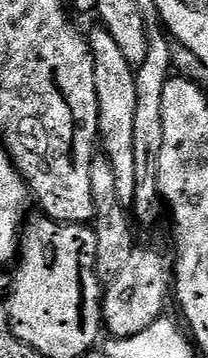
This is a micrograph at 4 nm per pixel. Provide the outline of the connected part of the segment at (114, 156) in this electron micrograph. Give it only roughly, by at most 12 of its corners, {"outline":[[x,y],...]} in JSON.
{"outline":[[104,27],[88,32],[99,147],[125,208],[135,197],[137,72]]}

